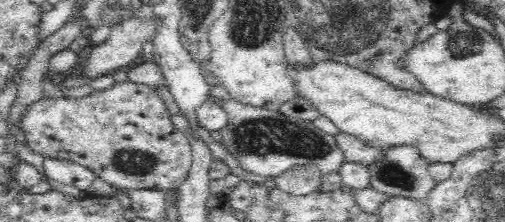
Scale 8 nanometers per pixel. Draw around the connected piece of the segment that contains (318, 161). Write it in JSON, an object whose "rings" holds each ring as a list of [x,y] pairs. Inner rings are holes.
{"rings":[[[234,99],[220,102],[229,115],[228,125],[222,131],[223,144],[245,170],[271,181],[294,167],[314,166],[321,178],[338,174],[342,170],[342,164],[347,162],[344,149],[340,149],[336,135],[316,128],[310,121],[288,117],[279,111],[242,104]]]}

